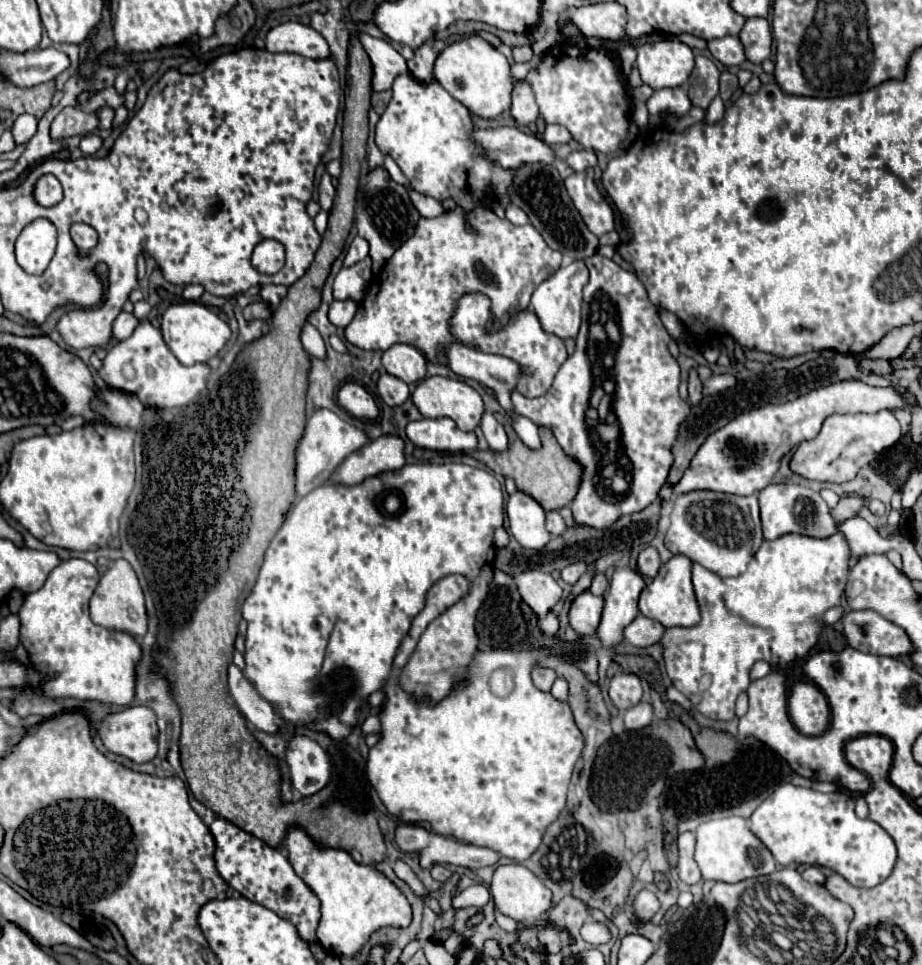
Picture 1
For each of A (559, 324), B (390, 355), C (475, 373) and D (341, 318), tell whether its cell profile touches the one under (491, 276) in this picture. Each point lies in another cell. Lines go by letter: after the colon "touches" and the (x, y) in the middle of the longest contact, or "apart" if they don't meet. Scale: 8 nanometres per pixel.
A: touches (542, 282)
B: touches (409, 344)
C: touches (446, 352)
D: touches (353, 316)

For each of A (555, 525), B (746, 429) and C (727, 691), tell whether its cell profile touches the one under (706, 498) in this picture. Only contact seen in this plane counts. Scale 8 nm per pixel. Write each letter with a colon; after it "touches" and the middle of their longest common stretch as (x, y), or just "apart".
A: apart
B: touches (716, 491)
C: touches (732, 576)

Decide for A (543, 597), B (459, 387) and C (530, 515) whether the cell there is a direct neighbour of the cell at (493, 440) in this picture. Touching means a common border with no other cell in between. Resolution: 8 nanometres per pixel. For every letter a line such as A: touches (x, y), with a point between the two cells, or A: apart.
A: apart
B: touches (481, 417)
C: apart

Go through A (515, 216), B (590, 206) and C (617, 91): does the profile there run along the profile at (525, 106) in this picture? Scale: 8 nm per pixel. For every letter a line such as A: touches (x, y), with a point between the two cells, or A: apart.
A: apart
B: apart
C: touches (534, 96)

